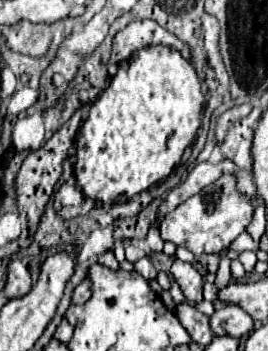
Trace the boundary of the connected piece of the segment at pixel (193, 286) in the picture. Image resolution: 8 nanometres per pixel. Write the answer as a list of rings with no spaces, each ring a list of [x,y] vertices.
[[[176,259],[172,263],[172,275],[176,279],[176,283],[182,287],[184,295],[186,295],[186,301],[190,305],[196,305],[198,301],[202,301],[202,285],[204,285],[204,277],[196,271],[196,267],[192,263],[186,263],[186,261],[180,261]]]

